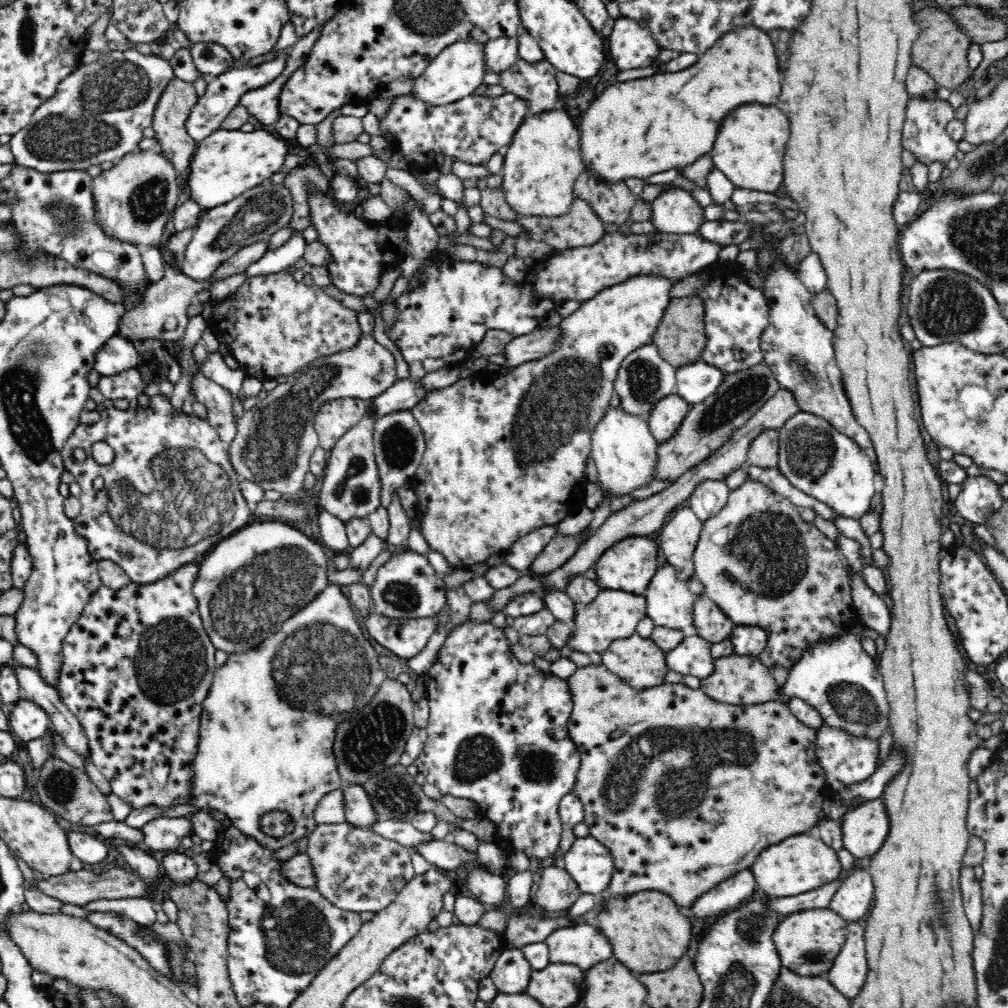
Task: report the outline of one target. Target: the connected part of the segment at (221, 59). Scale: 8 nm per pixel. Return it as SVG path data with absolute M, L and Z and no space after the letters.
M193 43L190 53L196 69L210 78L220 76L237 66L234 56L218 43Z

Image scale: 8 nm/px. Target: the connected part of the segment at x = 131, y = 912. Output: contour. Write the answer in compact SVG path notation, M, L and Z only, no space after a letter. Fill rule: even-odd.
M124 898L106 900L100 899L89 902L84 906L86 911L94 912L112 912L115 914L124 915L135 921L138 925L150 927L154 925L156 920L156 910L151 899L142 898Z

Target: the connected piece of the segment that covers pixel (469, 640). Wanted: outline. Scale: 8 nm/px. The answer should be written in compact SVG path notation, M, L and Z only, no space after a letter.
M466 620L449 632L446 640L438 649L437 661L427 670L428 672L419 678L424 683L426 698L429 702L429 723L424 750L416 758L414 764L417 766L419 773L426 778L426 782L436 785L436 788L444 796L468 798L468 800L474 801L477 804L478 816L488 819L496 825L496 835L493 841L497 846L500 846L500 848L508 847L512 851L522 850L528 855L528 858L535 856L541 862L546 857L555 854L560 844L563 823L558 812L559 802L563 796L573 792L580 766L578 747L570 738L567 727L573 709L572 695L567 680L560 679L551 673L545 674L534 663L518 661L514 657L510 645L506 635L504 635L504 628L498 628L492 625L490 621L480 623L480 621Z

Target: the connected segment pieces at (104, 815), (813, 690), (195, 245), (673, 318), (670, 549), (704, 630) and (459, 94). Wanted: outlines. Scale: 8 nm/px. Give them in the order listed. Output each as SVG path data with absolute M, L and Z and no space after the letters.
M50 757L42 764L35 786L39 803L73 824L95 825L114 820L107 796L94 785L88 773L70 766L59 757Z
M854 626L832 640L822 640L806 648L802 658L790 668L789 678L782 689L783 694L805 700L815 708L826 726L841 728L853 736L865 734L878 740L891 724L890 705L874 657L860 645L861 633L862 629Z
M268 178L231 202L208 209L200 218L186 247L179 272L196 281L209 279L218 266L235 252L254 242L267 241L271 234L286 227L294 212L293 206L290 191L282 183L274 184Z
M696 296L671 298L652 342L656 343L660 357L676 368L700 360L700 354L708 342L704 329L704 301Z
M690 507L674 512L660 530L660 548L666 561L676 567L678 580L688 582L695 574L693 552L703 528L703 522Z
M705 593L698 595L693 604L693 625L697 635L709 643L726 640L735 624Z
M474 39L457 40L442 50L425 71L414 79L412 95L430 105L453 103L472 94L482 84L484 74L486 74L484 43Z

